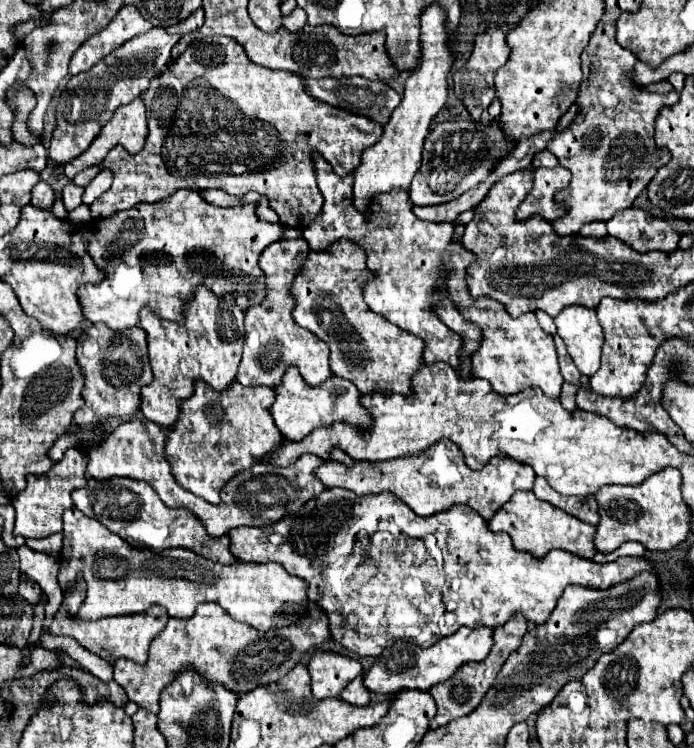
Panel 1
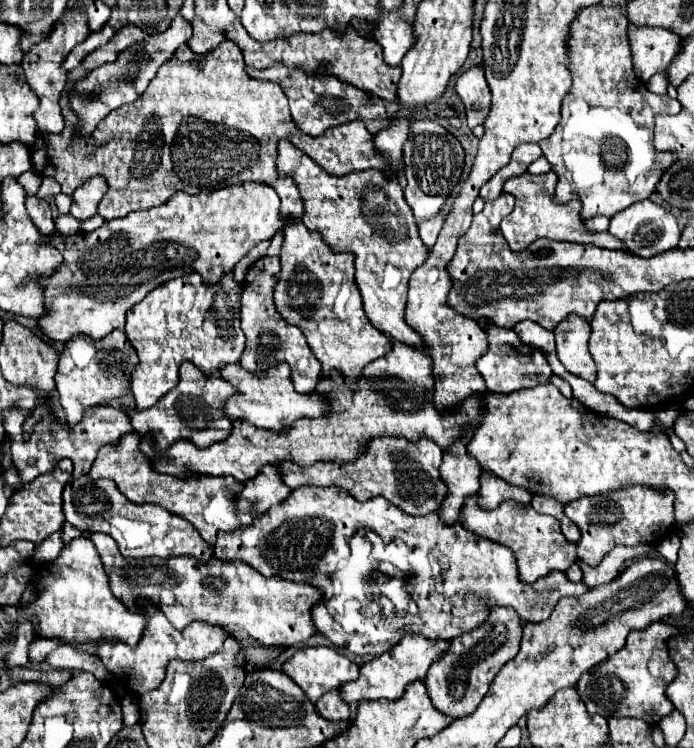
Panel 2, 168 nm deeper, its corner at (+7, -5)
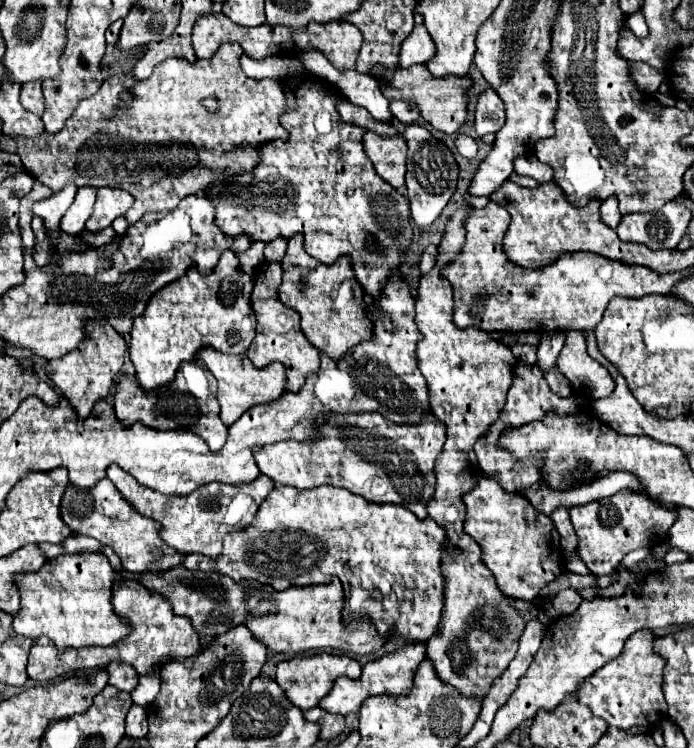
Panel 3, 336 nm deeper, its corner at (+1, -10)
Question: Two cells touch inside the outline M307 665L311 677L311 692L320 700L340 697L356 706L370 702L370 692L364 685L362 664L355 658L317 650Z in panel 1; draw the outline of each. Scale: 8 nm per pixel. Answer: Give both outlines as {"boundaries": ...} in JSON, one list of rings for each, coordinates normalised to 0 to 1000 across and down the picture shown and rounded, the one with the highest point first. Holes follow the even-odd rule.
{"boundaries":[[[[457,869],[442,889],[448,905],[448,925],[461,936],[488,932],[491,922],[523,901],[522,888],[512,880]]],[[[526,900],[517,901],[517,905],[510,906],[501,917],[491,922],[488,929],[493,936],[513,944],[527,944],[533,939],[533,925],[524,916]]]]}

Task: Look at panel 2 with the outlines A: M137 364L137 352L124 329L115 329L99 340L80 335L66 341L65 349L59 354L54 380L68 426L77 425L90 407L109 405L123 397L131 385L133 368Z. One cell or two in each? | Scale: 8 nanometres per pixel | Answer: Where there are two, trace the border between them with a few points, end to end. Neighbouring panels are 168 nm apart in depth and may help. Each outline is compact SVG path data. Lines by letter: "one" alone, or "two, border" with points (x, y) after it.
A: one

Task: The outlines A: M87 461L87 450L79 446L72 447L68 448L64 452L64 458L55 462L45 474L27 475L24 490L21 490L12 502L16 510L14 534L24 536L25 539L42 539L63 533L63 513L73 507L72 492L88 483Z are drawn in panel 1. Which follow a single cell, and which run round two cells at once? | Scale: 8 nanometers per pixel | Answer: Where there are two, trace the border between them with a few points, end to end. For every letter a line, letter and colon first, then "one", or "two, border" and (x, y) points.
A: one

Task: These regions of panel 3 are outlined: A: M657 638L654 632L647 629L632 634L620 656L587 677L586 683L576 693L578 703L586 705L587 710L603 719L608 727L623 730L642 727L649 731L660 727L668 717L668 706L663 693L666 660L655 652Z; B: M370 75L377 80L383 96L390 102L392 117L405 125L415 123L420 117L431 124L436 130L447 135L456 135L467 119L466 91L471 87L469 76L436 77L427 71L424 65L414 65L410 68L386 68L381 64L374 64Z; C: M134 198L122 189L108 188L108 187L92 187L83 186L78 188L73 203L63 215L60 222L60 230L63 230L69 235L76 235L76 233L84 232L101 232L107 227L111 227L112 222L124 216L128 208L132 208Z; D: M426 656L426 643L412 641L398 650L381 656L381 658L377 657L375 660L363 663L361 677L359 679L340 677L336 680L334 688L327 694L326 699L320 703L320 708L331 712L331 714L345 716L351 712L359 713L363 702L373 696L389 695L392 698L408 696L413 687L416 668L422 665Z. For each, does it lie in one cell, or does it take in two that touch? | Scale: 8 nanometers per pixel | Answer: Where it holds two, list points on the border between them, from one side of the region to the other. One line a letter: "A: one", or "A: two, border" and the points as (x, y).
A: one
B: two, border (390, 103), (395, 100), (411, 103), (416, 107), (420, 116)
C: two, border (96, 187), (93, 208), (84, 226), (86, 229)
D: one

